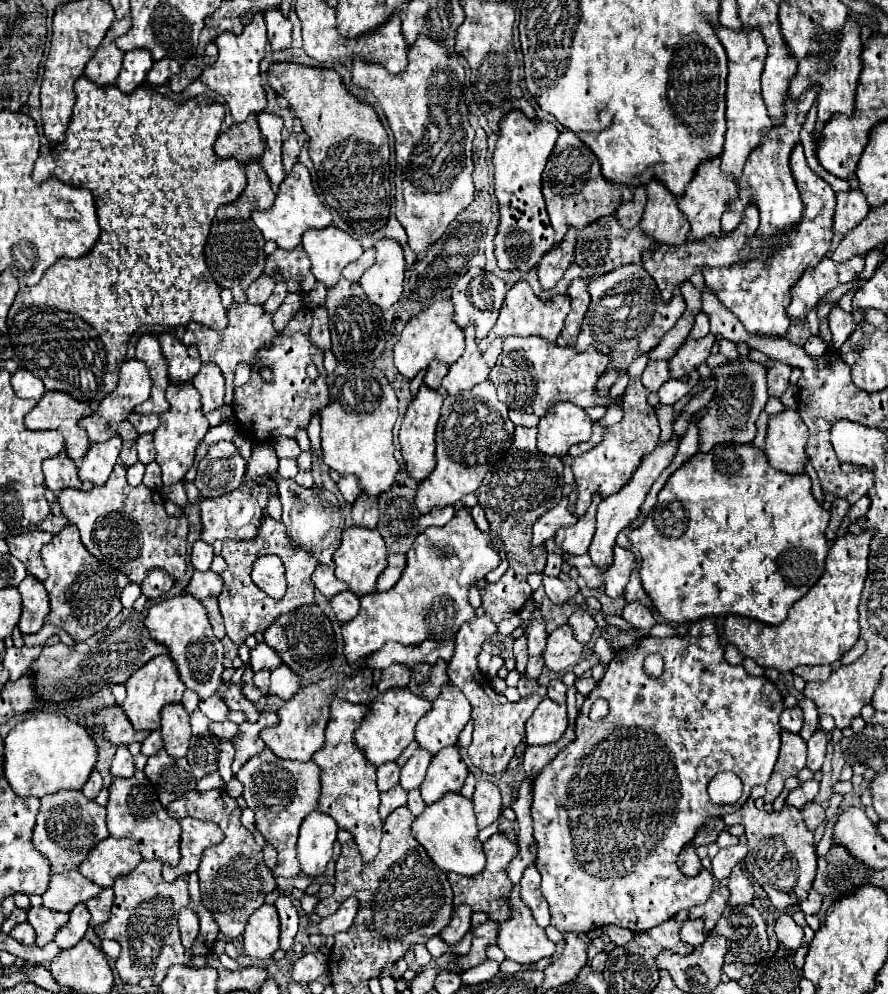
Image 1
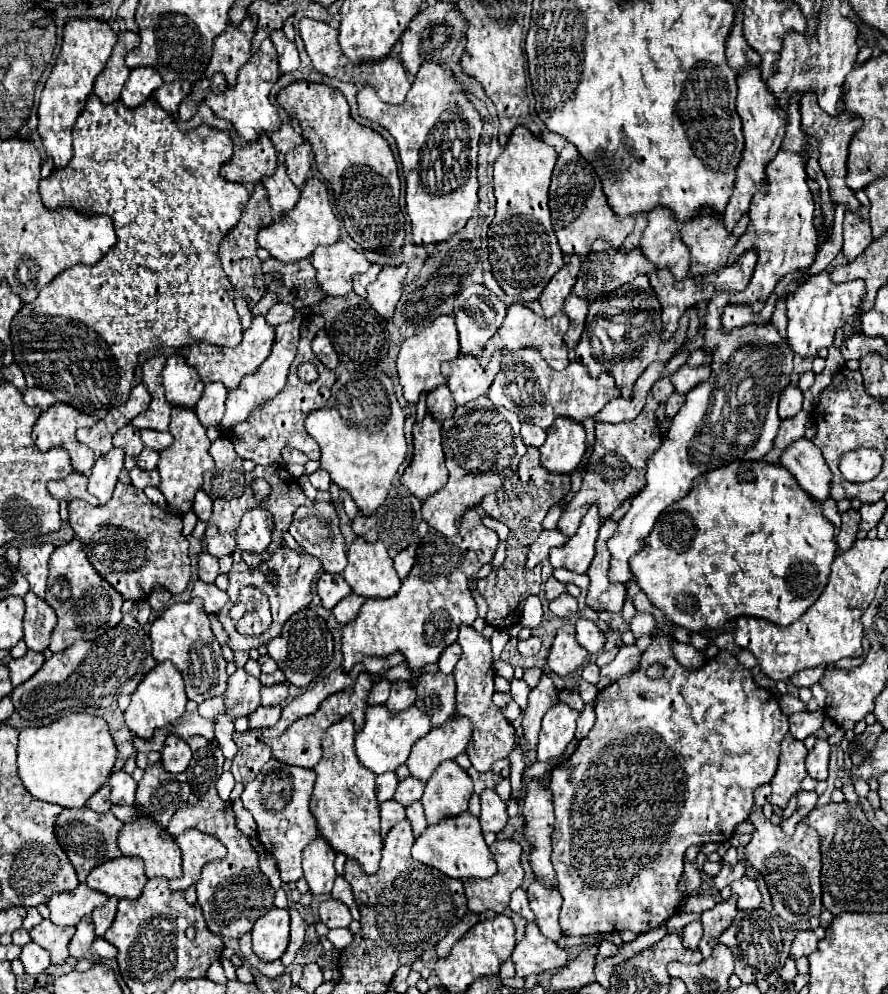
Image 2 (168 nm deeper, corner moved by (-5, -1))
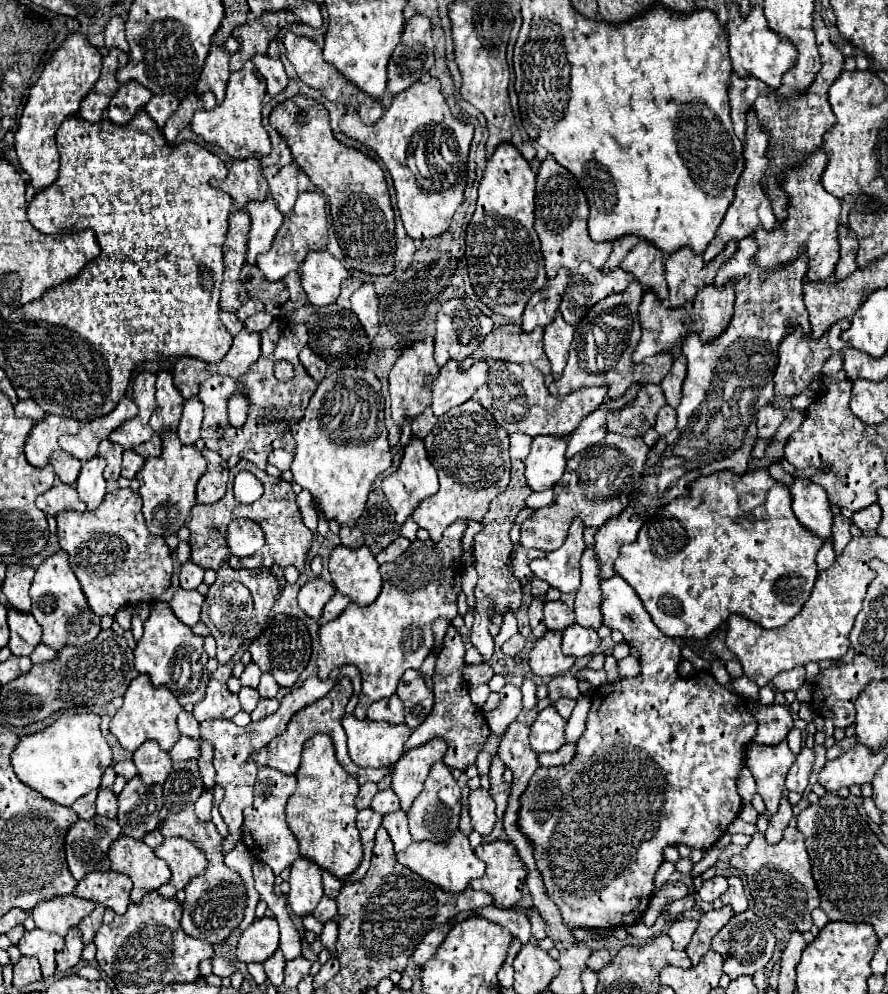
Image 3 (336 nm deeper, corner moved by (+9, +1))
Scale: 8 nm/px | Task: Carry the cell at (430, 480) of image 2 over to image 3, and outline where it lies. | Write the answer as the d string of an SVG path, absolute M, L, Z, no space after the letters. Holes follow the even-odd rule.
M416 436L410 438L410 442L408 442L406 448L404 448L404 456L402 456L402 462L400 462L398 472L388 474L388 476L382 480L382 490L384 490L390 506L392 506L394 512L396 512L396 522L398 522L398 524L404 524L404 522L406 522L406 518L408 518L408 516L412 514L412 510L420 504L420 500L432 496L434 492L438 492L438 476L436 476L434 466L432 466L430 460L428 460L426 446L424 446L424 440L422 440L422 438L416 438Z

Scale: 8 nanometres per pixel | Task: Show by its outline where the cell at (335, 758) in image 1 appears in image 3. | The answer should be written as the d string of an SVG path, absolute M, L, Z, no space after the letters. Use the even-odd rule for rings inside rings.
M316 734L304 744L302 764L296 772L296 778L298 778L298 788L286 804L286 820L288 820L290 830L298 838L300 854L314 860L324 870L330 870L336 878L344 880L344 876L350 876L350 872L354 872L362 862L362 844L360 844L360 834L356 828L358 808L354 806L354 800L358 796L358 782L338 764L336 750L328 734Z

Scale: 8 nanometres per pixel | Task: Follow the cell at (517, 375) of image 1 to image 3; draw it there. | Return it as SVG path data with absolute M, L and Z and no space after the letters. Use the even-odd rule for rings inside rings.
M494 360L490 364L486 384L476 390L476 398L510 434L524 432L528 436L568 436L586 414L594 412L594 408L598 408L606 400L606 386L580 388L566 396L552 396L544 384L542 372L538 372L538 368L534 368L532 364Z

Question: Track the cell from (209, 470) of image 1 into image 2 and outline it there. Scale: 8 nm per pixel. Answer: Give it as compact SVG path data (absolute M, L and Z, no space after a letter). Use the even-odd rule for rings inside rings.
M218 438L210 446L210 456L214 460L214 470L204 474L202 490L212 500L232 500L244 492L244 468L242 458L234 452L234 446L226 438Z

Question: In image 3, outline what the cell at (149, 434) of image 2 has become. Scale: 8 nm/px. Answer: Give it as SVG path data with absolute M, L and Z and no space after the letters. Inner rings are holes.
M154 434L148 442L144 442L144 444L138 444L136 448L134 448L134 452L138 452L140 456L144 456L144 458L150 458L150 456L158 456L158 452L162 450L162 440L160 440L160 436L158 434Z

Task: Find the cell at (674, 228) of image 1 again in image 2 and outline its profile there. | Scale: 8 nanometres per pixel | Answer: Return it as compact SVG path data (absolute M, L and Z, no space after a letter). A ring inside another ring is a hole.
M654 208L648 214L648 226L640 240L640 250L656 268L670 270L674 278L682 280L688 276L690 254L680 240L676 218L666 208Z

